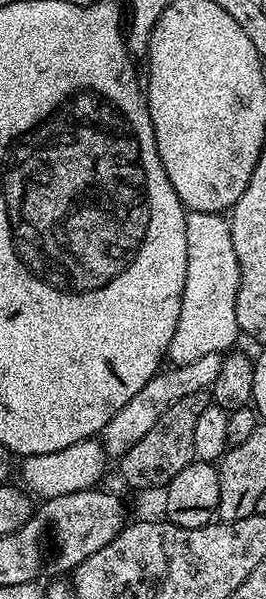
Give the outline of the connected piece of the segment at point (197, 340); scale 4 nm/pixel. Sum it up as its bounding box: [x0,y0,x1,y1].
[167,212,241,365]

